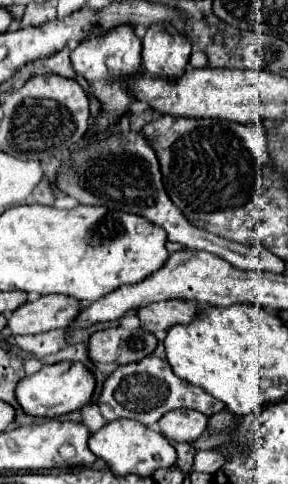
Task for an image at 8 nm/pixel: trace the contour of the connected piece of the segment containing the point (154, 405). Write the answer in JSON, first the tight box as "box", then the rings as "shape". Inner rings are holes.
{"box":[99,356,225,426],"shape":[[[145,356],[139,362],[119,366],[105,382],[101,398],[99,398],[99,410],[107,422],[119,420],[119,418],[129,418],[137,420],[145,426],[155,426],[167,412],[175,408],[191,408],[199,410],[207,416],[213,416],[225,408],[221,400],[215,400],[209,396],[205,390],[181,380],[175,376],[167,360],[161,360],[157,356]]]}

